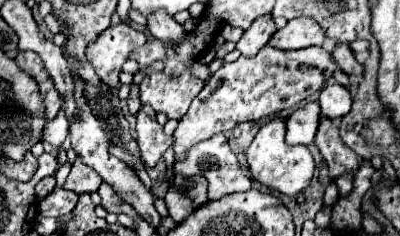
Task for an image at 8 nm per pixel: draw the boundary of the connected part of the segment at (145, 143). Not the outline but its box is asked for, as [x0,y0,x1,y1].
[136,106,172,168]

